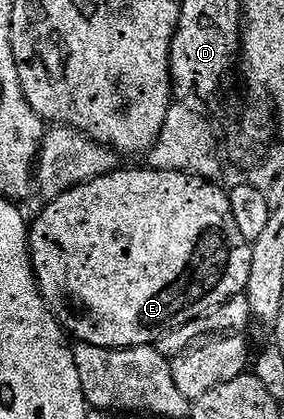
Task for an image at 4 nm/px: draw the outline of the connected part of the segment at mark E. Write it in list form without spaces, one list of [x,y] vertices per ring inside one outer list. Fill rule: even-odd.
[[[142,166],[142,168],[125,168],[115,172],[109,172],[106,176],[100,176],[94,180],[89,180],[85,184],[75,186],[71,190],[65,192],[61,196],[56,196],[48,201],[49,204],[41,213],[37,216],[37,221],[32,221],[29,230],[29,253],[33,259],[33,273],[37,279],[37,284],[41,288],[41,297],[44,298],[49,304],[49,309],[53,311],[57,316],[57,321],[65,329],[66,333],[74,341],[83,344],[94,344],[100,348],[143,348],[146,346],[156,345],[156,340],[164,338],[168,332],[173,332],[176,328],[185,328],[192,320],[197,320],[200,316],[205,316],[208,312],[224,309],[229,300],[233,296],[240,296],[249,287],[249,279],[251,278],[251,254],[253,249],[251,242],[247,238],[243,238],[242,232],[239,230],[238,224],[235,223],[235,214],[231,214],[231,202],[229,201],[229,192],[226,189],[216,188],[218,185],[211,180],[202,180],[199,176],[191,176],[187,172],[160,172],[157,168],[151,168],[148,166]]]

